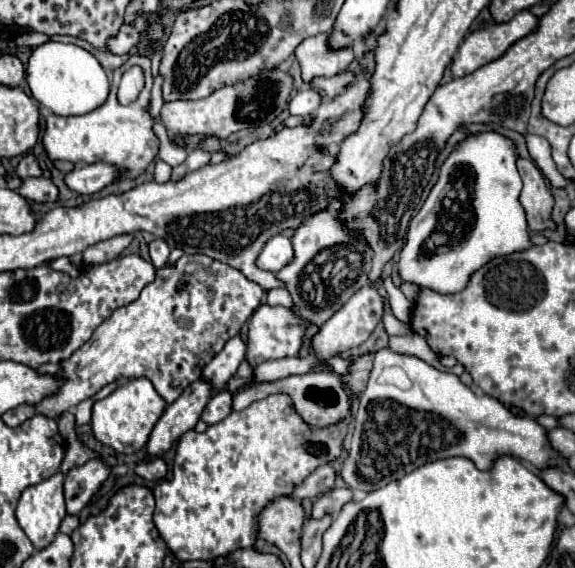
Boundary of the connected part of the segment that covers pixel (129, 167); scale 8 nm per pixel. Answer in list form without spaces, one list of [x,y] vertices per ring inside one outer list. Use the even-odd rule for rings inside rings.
[[[132,55],[128,63],[124,63],[120,69],[114,71],[114,81],[110,87],[110,95],[106,103],[86,115],[78,117],[60,117],[60,115],[46,115],[46,129],[42,135],[42,145],[50,161],[72,161],[72,163],[112,163],[126,171],[126,177],[138,177],[150,161],[158,155],[158,137],[152,131],[154,119],[146,111],[146,105],[150,101],[150,89],[152,89],[152,75],[150,75],[150,57],[148,55]],[[138,65],[144,71],[144,89],[140,91],[138,99],[130,105],[120,105],[116,99],[116,91],[120,85],[120,79],[126,69]]]

